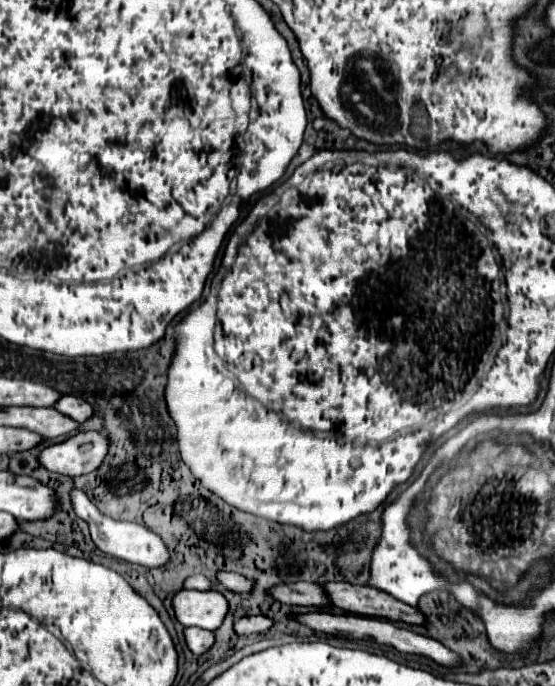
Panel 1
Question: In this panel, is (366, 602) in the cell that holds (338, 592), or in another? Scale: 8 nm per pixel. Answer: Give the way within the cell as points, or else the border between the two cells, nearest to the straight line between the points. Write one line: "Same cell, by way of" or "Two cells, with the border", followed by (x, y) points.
Same cell, by way of (362, 604)

